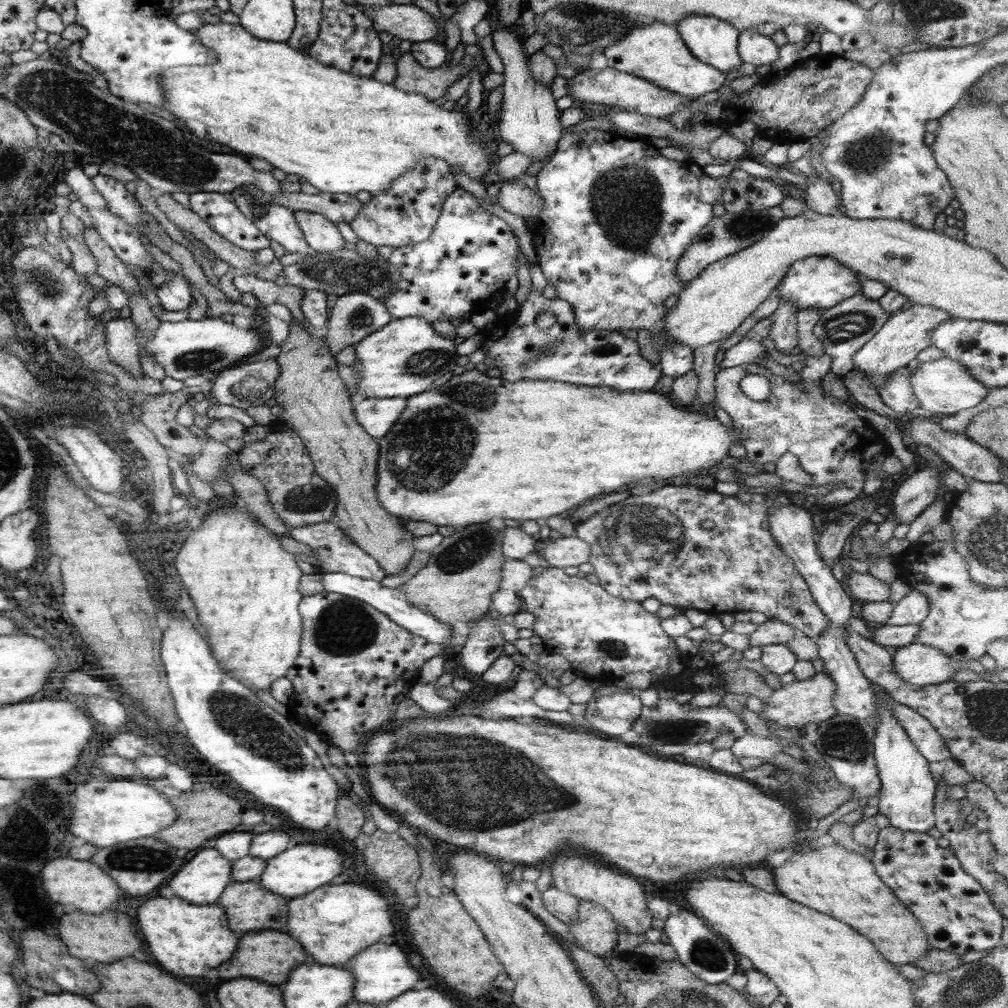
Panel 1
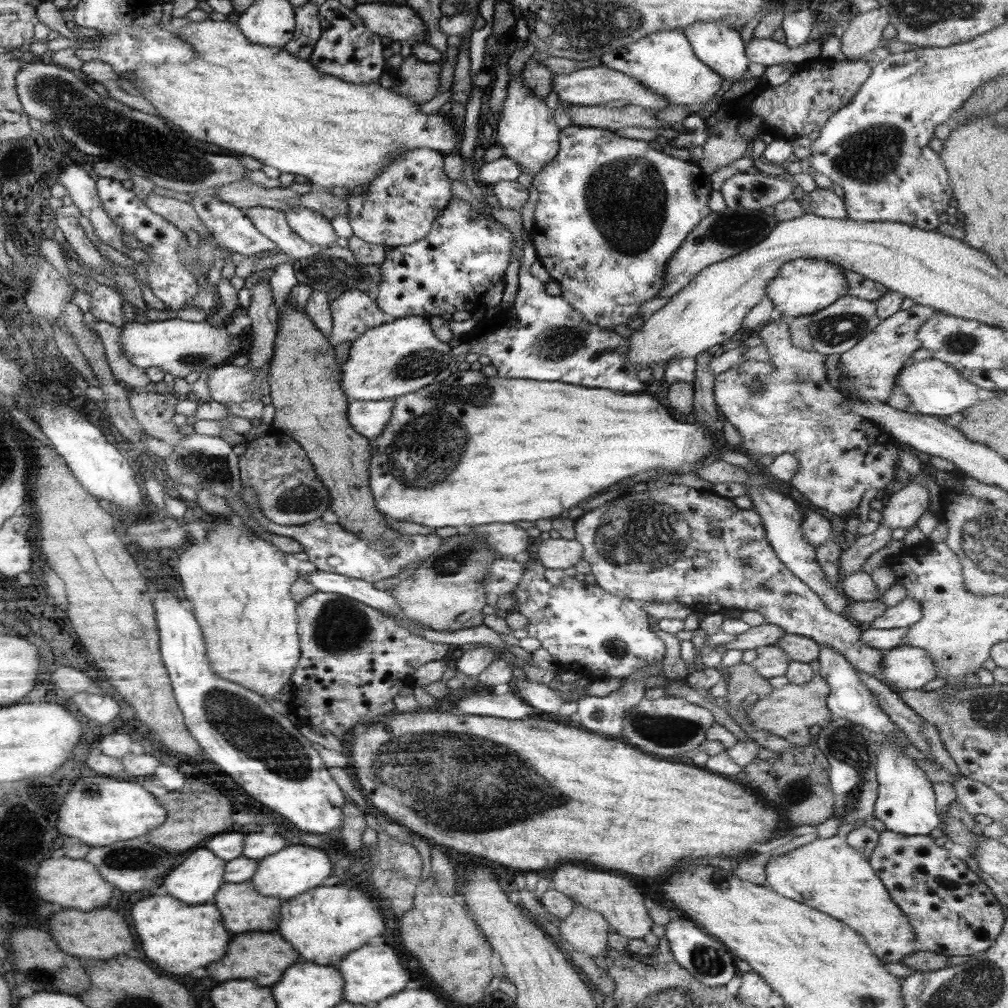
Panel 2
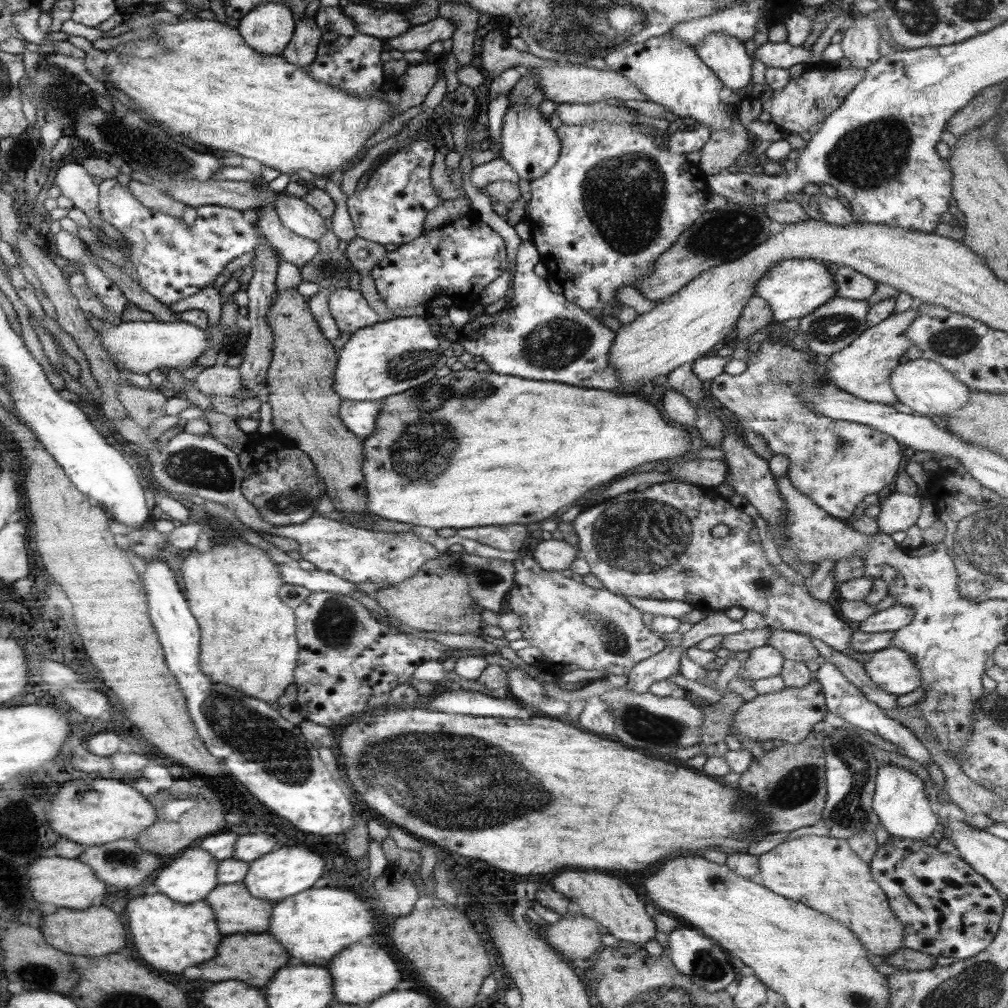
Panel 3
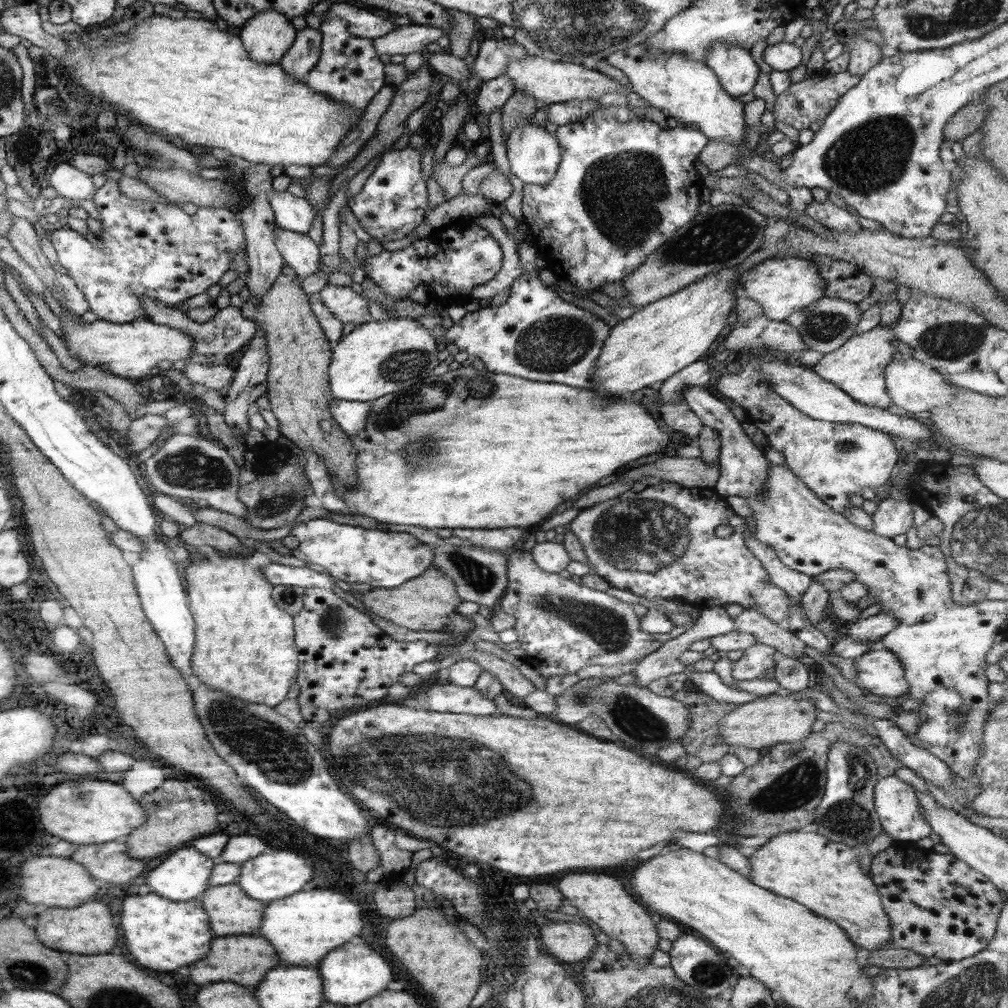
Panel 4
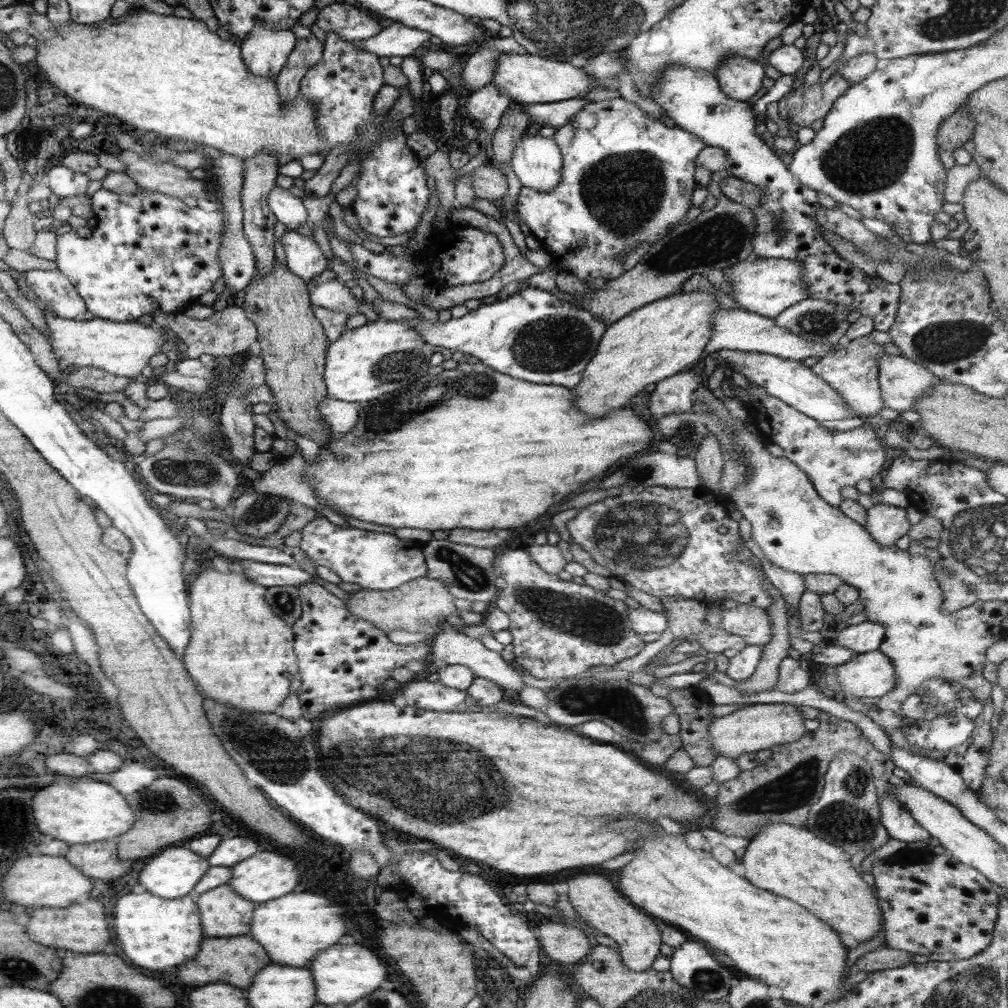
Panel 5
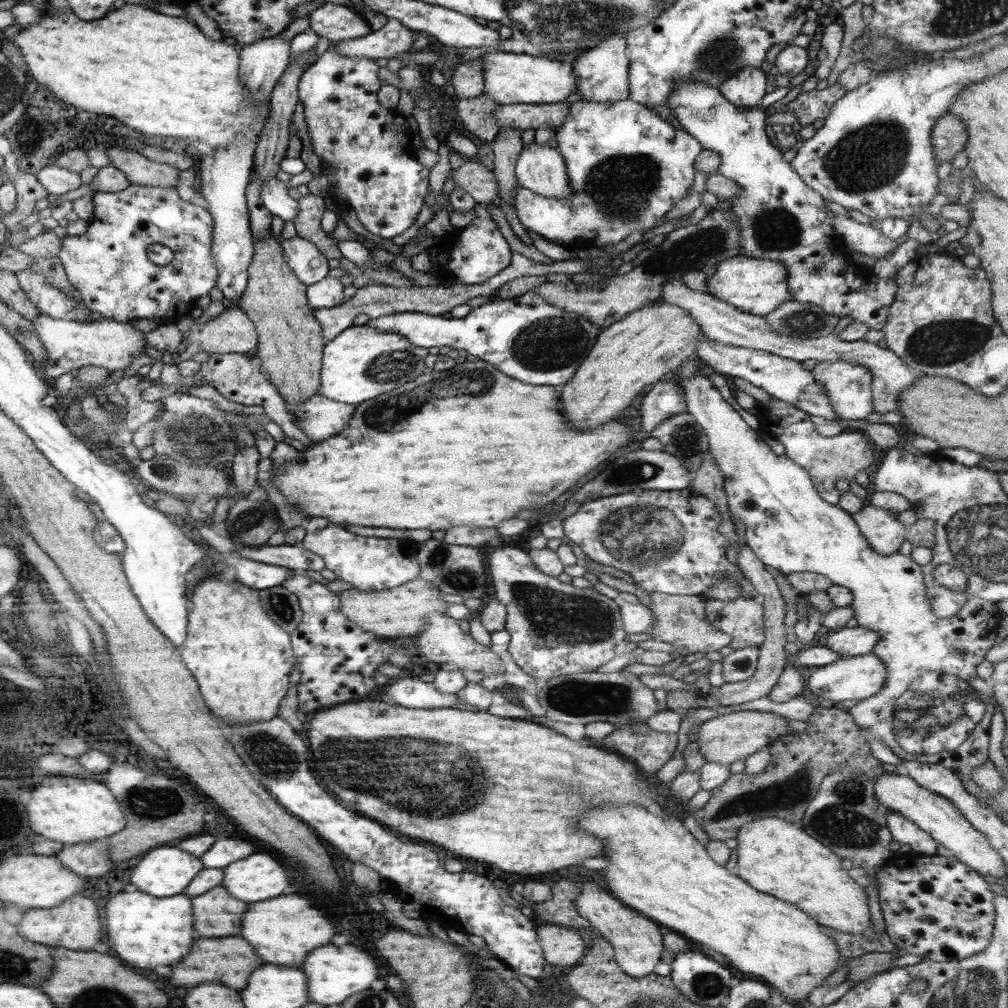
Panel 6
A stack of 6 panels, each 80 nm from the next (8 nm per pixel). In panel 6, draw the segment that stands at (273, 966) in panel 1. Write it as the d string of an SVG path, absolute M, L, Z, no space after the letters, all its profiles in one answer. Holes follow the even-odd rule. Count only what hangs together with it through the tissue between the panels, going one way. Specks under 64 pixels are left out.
M230 936L230 938L200 938L198 946L194 946L194 954L186 958L186 962L178 962L176 974L174 966L170 972L170 980L176 986L198 986L196 982L222 982L224 986L234 986L234 990L246 988L248 976L262 964L262 958L256 954L254 946L240 938L240 936Z

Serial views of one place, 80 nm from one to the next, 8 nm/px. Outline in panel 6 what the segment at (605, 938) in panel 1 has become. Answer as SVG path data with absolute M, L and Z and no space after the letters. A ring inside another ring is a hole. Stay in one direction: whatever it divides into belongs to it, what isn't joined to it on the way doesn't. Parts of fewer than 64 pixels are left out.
M547 923L537 929L537 937L545 961L552 966L576 965L587 951L577 929Z

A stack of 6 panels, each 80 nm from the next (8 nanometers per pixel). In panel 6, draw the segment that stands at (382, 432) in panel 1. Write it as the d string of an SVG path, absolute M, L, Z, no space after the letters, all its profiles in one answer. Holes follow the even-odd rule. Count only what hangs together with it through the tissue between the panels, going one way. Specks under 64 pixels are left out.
M320 394L297 404L287 404L292 422L315 443L342 432L356 411L355 405L341 403Z

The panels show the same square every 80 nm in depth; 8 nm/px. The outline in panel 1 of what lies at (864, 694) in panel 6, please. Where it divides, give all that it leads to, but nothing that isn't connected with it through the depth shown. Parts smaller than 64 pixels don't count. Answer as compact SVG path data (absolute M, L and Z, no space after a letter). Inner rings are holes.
M916 642L899 647L891 655L899 677L916 686L950 681L960 670L972 670L978 674L986 671L978 660L961 661L933 646Z

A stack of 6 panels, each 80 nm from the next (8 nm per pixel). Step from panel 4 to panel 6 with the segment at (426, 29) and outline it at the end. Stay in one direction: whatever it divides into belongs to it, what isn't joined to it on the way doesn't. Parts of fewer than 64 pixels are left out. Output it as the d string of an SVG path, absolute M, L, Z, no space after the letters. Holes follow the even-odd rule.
M390 18L387 23L362 38L331 42L334 47L343 55L363 56L373 59L393 58L399 54L414 50L415 34L420 32L406 28L399 20Z

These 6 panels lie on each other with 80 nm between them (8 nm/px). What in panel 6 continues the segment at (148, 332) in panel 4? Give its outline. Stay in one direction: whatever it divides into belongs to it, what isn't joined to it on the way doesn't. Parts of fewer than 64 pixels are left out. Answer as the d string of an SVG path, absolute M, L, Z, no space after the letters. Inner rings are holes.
M41 314L38 319L31 322L47 354L47 358L43 358L39 365L42 365L45 375L50 378L56 379L65 372L75 373L83 366L100 366L113 375L121 374L137 355L145 352L143 332L130 323L109 319L83 323L74 319L50 318L48 314Z

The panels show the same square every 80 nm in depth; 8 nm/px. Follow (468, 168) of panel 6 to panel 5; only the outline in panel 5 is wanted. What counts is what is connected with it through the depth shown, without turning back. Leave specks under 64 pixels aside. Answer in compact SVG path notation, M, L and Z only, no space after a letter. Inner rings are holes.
M483 164L468 172L475 196L489 201L499 200L508 192L508 181L502 171L493 164Z

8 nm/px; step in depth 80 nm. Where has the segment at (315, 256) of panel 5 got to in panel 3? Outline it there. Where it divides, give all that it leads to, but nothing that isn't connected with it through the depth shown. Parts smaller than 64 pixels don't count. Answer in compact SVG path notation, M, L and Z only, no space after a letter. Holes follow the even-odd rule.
M262 207L253 212L253 217L257 215L257 228L271 246L276 248L277 254L282 255L286 262L299 266L309 264L314 256L319 253L319 244L302 235L291 231L289 227L281 221L280 215L273 207Z

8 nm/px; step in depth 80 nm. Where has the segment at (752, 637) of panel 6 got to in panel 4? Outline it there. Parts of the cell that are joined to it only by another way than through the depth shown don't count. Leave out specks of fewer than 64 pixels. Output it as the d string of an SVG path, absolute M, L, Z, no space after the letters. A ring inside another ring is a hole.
M746 609L732 620L740 632L753 634L758 644L765 644L776 649L781 656L800 658L807 644L802 642L791 630L785 629L781 624L772 622L756 609Z

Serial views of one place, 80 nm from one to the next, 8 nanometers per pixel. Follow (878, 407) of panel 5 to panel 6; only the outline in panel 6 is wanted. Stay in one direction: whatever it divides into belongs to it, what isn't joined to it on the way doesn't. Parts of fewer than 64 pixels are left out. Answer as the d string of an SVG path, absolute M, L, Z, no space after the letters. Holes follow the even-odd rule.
M819 362L811 370L814 378L824 385L826 396L832 403L836 419L841 422L849 420L867 419L870 413L874 413L872 394L873 374L867 366L856 362Z

